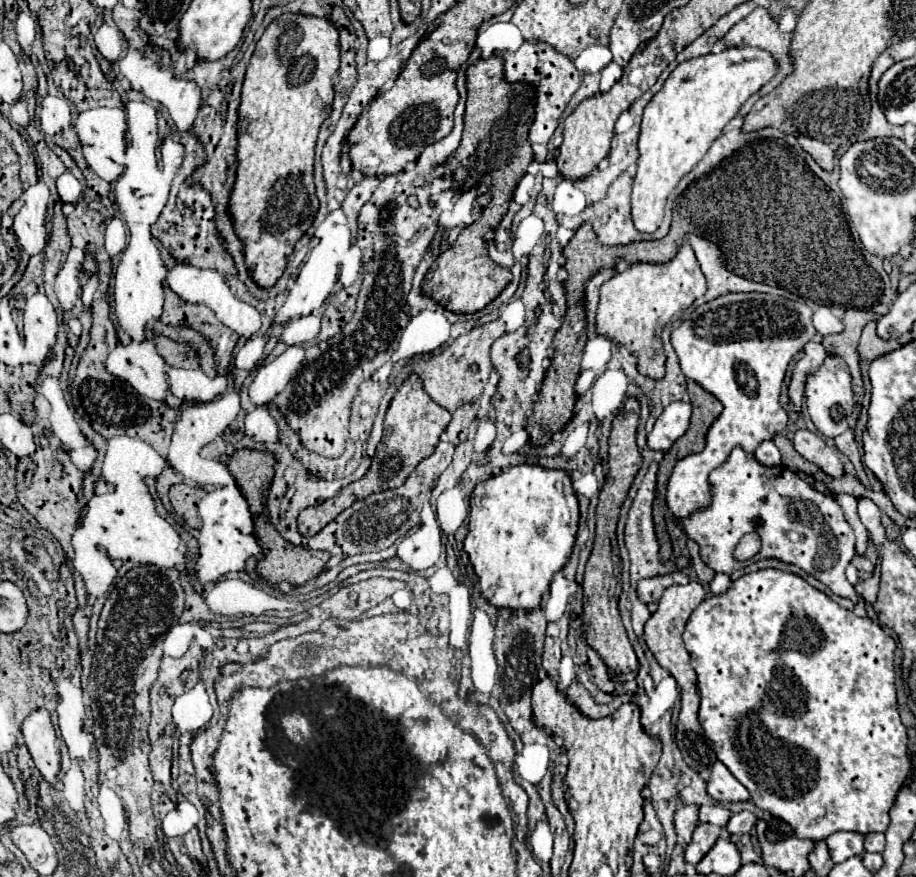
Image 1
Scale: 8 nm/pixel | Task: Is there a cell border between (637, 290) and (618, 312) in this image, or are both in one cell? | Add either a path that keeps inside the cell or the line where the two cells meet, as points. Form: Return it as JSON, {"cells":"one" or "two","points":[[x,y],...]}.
{"cells":"one","points":[[623,298]]}

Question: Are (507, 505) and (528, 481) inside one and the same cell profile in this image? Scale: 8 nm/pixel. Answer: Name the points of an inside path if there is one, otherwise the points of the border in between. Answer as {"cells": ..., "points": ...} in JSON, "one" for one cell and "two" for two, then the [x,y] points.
{"cells":"one","points":[[513,488]]}

